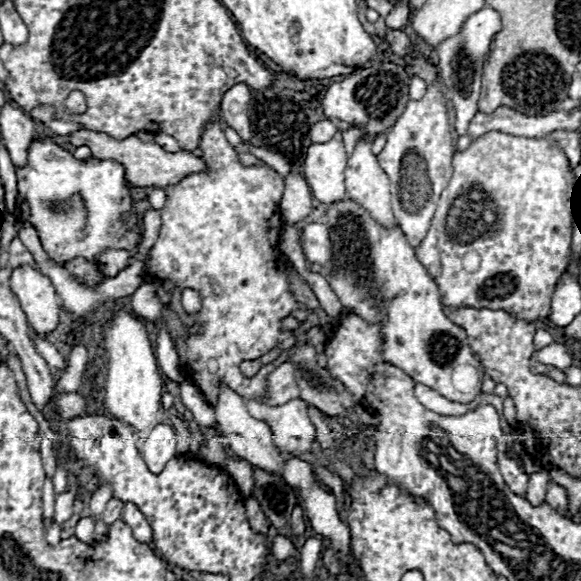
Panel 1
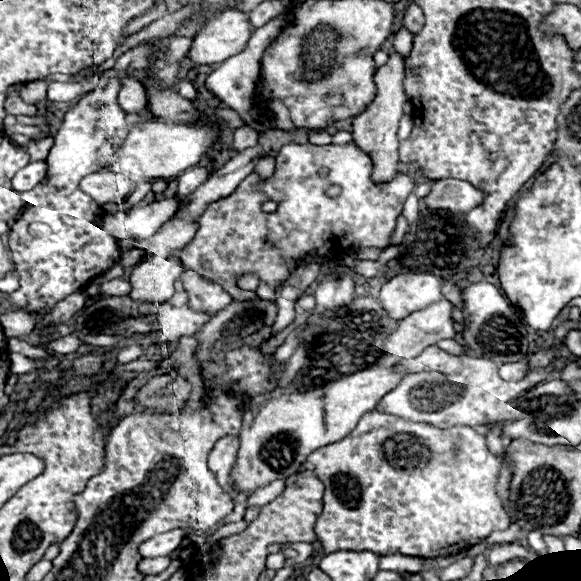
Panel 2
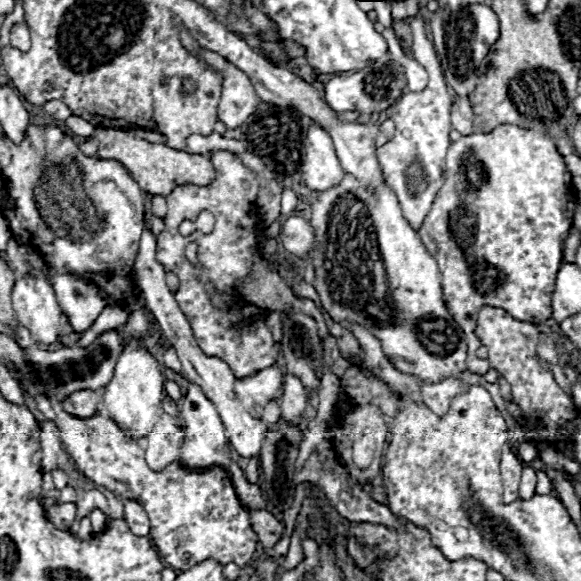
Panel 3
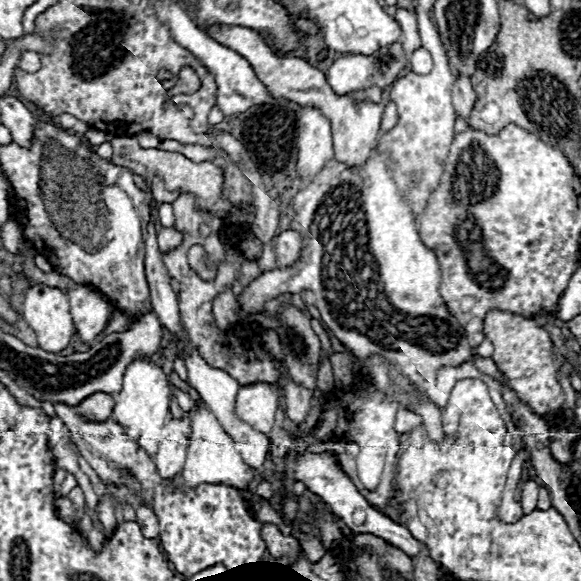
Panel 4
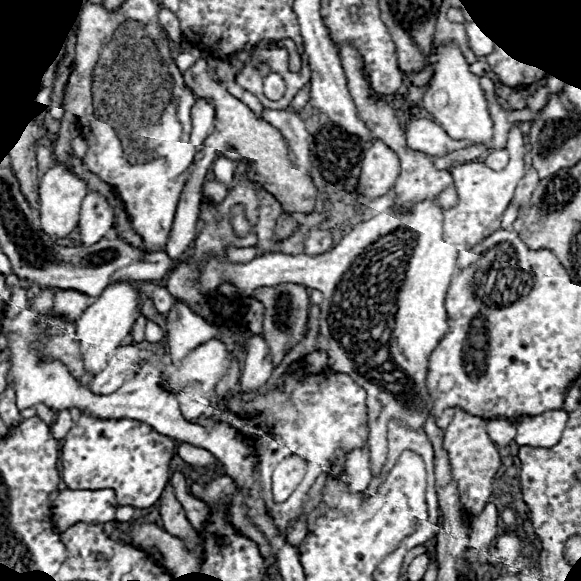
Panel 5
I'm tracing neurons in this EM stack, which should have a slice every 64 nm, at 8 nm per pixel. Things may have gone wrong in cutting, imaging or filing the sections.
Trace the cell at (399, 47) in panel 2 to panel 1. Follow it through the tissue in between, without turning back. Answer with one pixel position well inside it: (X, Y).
(62, 127)

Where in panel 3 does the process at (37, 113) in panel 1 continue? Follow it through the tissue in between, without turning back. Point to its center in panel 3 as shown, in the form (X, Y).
(57, 110)

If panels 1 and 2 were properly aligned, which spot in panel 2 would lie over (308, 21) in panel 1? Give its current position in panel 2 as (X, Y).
(554, 250)

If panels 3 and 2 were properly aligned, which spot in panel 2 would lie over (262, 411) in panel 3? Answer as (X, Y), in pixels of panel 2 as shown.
(177, 289)

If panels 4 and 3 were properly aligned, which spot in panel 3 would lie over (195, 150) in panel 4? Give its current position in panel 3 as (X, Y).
(189, 143)

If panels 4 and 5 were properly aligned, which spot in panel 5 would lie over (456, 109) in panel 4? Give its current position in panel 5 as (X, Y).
(508, 210)

